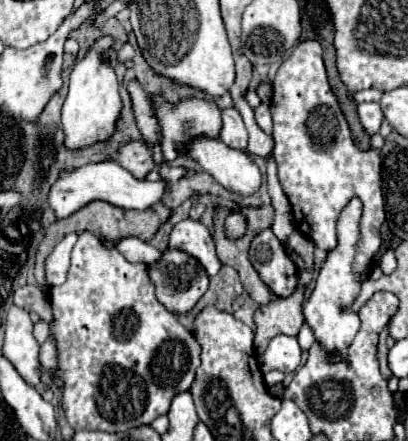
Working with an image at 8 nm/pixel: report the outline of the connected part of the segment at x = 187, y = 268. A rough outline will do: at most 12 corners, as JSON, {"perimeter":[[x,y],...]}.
{"perimeter":[[167,249],[149,267],[157,299],[175,315],[207,291],[201,263]]}

